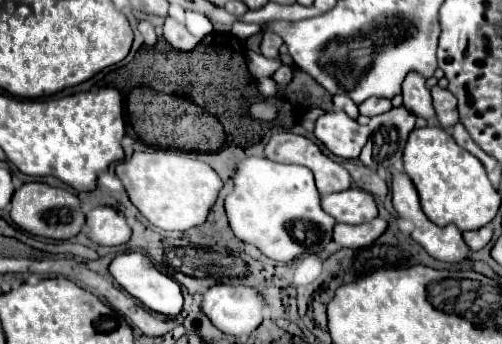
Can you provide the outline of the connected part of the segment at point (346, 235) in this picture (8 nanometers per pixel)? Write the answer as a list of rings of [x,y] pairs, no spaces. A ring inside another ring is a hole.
[[[376,217],[374,221],[362,223],[362,225],[338,223],[334,227],[334,241],[340,243],[342,247],[352,247],[352,249],[368,247],[368,243],[374,243],[386,231],[386,227],[388,223],[382,217]]]

